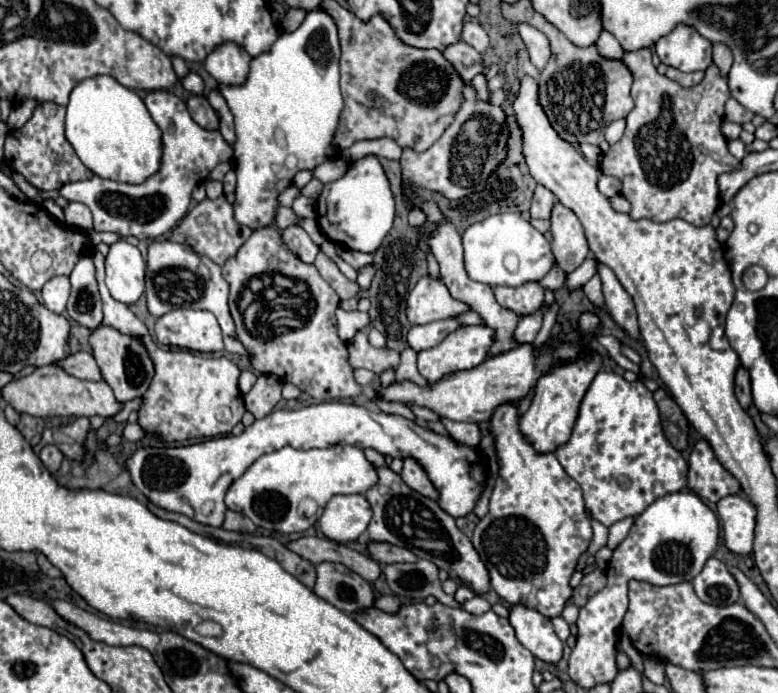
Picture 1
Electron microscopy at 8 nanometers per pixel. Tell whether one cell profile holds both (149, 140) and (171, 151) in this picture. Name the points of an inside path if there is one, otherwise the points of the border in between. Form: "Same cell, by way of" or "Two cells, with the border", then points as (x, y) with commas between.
Two cells, with the border (114, 182), (143, 183), (160, 169), (162, 156), (161, 131), (156, 123), (154, 123), (143, 99)

